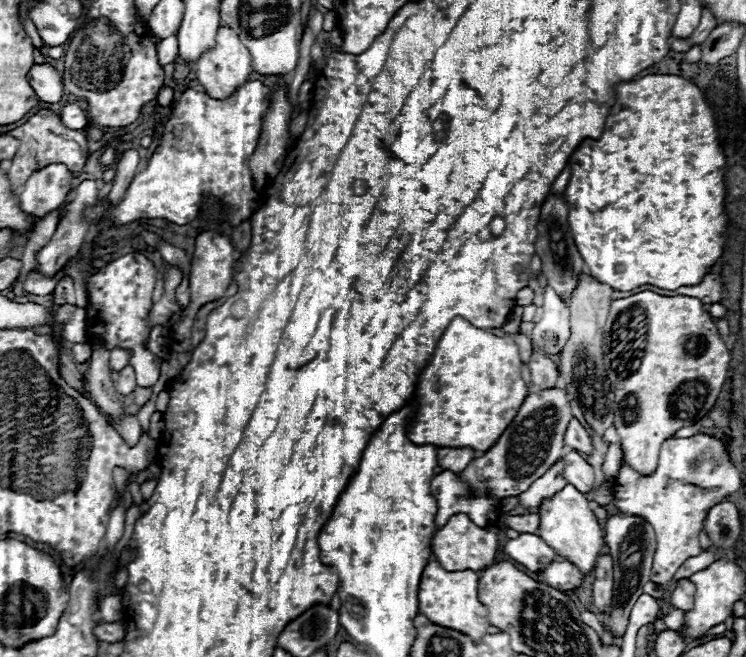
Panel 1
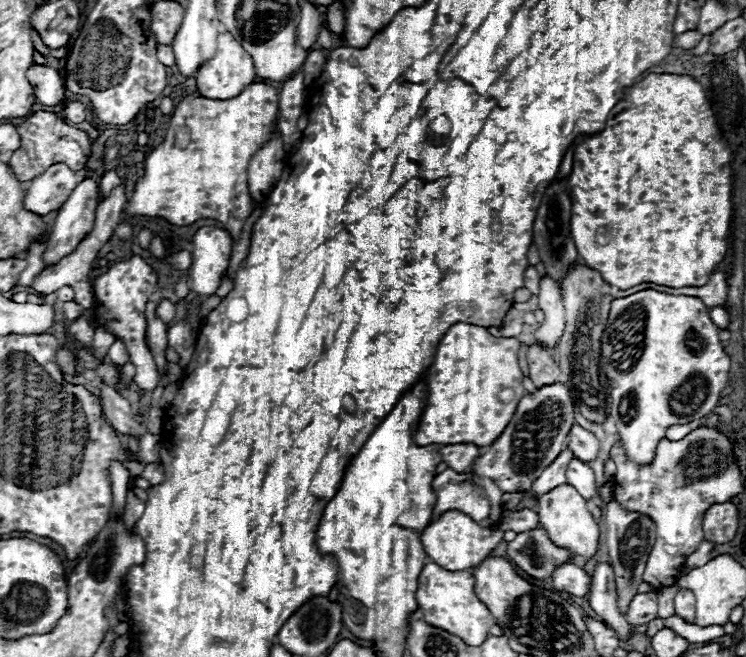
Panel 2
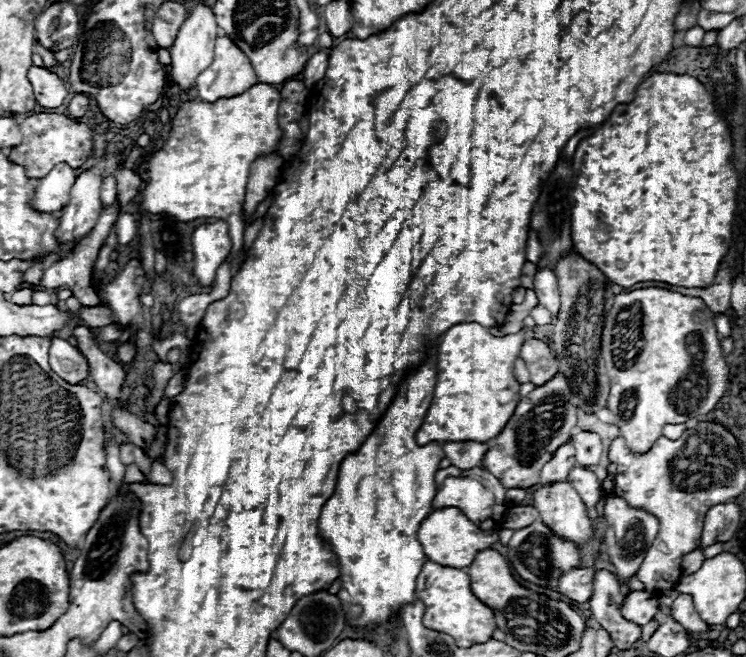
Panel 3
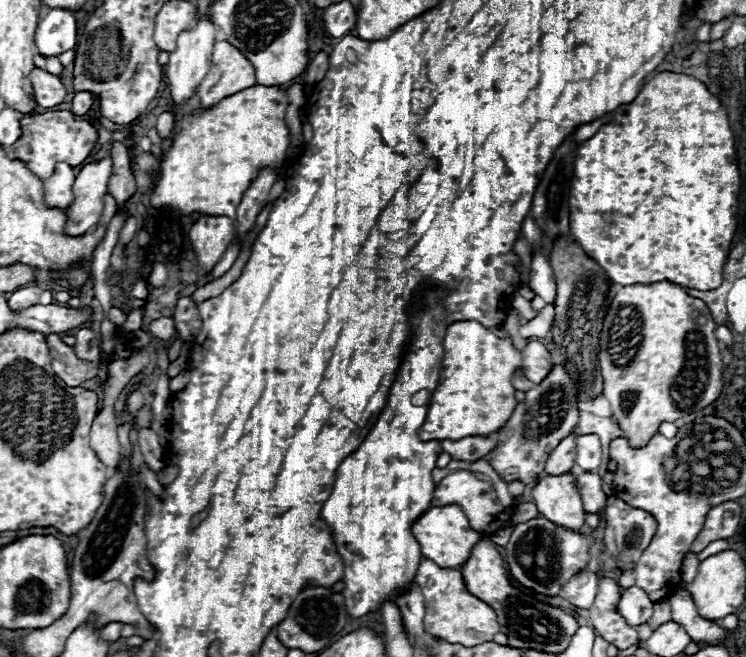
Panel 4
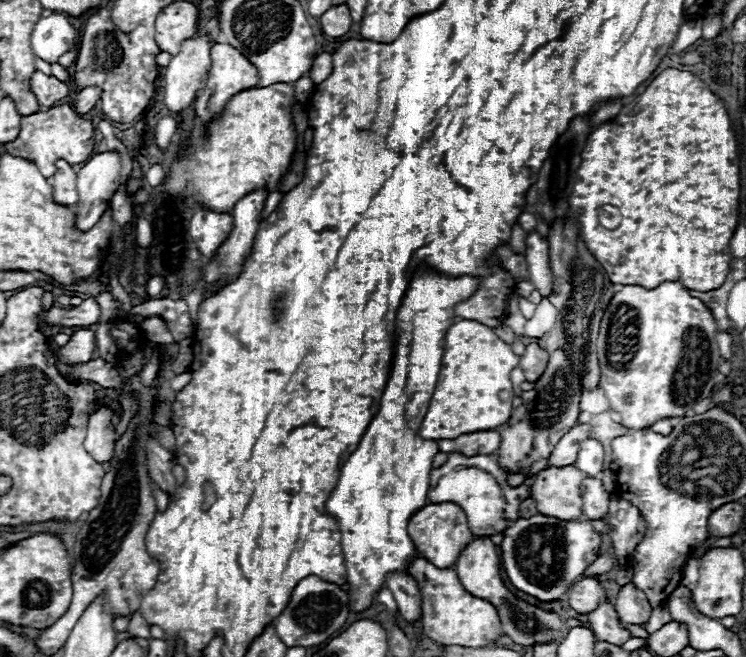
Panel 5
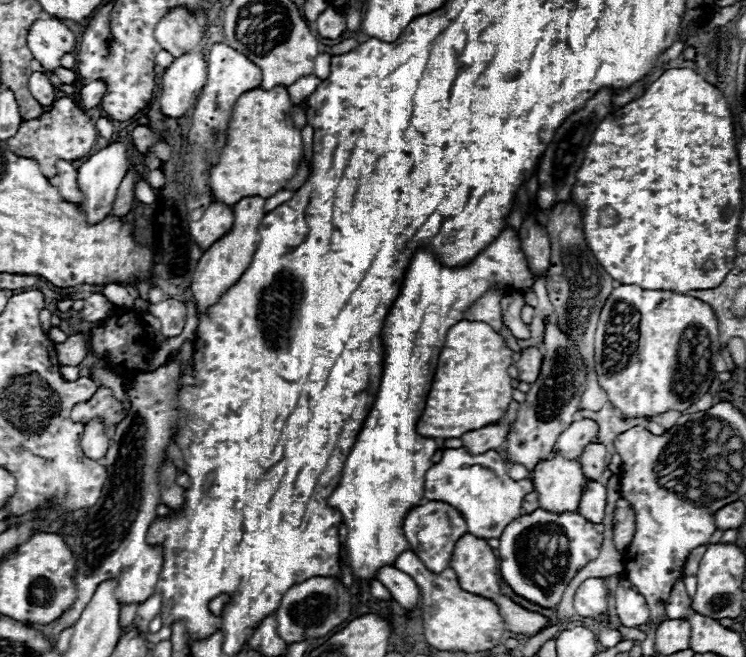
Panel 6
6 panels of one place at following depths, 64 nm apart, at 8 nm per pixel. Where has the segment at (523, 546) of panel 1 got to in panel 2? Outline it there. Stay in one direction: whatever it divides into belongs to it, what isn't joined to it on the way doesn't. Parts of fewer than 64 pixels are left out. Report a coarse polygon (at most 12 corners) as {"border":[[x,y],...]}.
{"border":[[542,528],[520,532],[506,552],[516,566],[548,580],[570,562]]}

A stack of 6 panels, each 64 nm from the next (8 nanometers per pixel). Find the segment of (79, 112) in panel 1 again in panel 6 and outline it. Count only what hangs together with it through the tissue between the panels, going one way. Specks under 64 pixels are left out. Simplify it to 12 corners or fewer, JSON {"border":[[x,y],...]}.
{"border":[[100,80],[82,86],[80,108],[96,108],[106,94]]}

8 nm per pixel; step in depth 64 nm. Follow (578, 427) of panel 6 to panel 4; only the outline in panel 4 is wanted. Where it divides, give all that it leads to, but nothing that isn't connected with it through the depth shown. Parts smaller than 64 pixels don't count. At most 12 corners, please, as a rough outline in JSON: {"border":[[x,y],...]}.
{"border":[[570,434],[554,448],[546,474],[558,476],[576,464],[576,438]]}

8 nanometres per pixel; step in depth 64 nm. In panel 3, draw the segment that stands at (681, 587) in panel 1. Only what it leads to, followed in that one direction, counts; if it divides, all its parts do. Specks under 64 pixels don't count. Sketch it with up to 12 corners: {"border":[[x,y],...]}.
{"border":[[678,594],[672,618],[690,632],[710,628],[696,614],[692,596]]}

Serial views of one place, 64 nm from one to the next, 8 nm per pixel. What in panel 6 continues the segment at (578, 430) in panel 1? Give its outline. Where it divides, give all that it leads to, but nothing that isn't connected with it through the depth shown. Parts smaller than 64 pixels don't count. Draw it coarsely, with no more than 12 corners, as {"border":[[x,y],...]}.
{"border":[[600,442],[586,444],[578,456],[584,476],[598,480],[606,470],[606,448]]}

